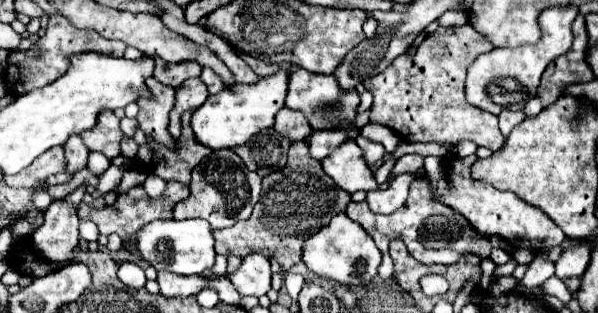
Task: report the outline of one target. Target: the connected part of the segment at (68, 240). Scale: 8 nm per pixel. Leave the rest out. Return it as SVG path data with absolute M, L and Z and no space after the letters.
M55 200L45 212L43 226L33 234L31 246L51 262L67 264L79 244L77 204Z

